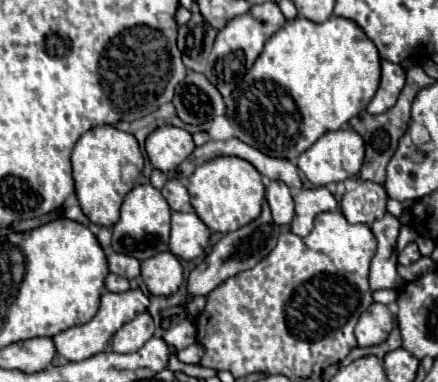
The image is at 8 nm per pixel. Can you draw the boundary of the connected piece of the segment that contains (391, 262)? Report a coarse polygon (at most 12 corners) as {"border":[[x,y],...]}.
{"border":[[385,213],[371,225],[377,251],[371,289],[391,289],[397,273],[401,221]]}

